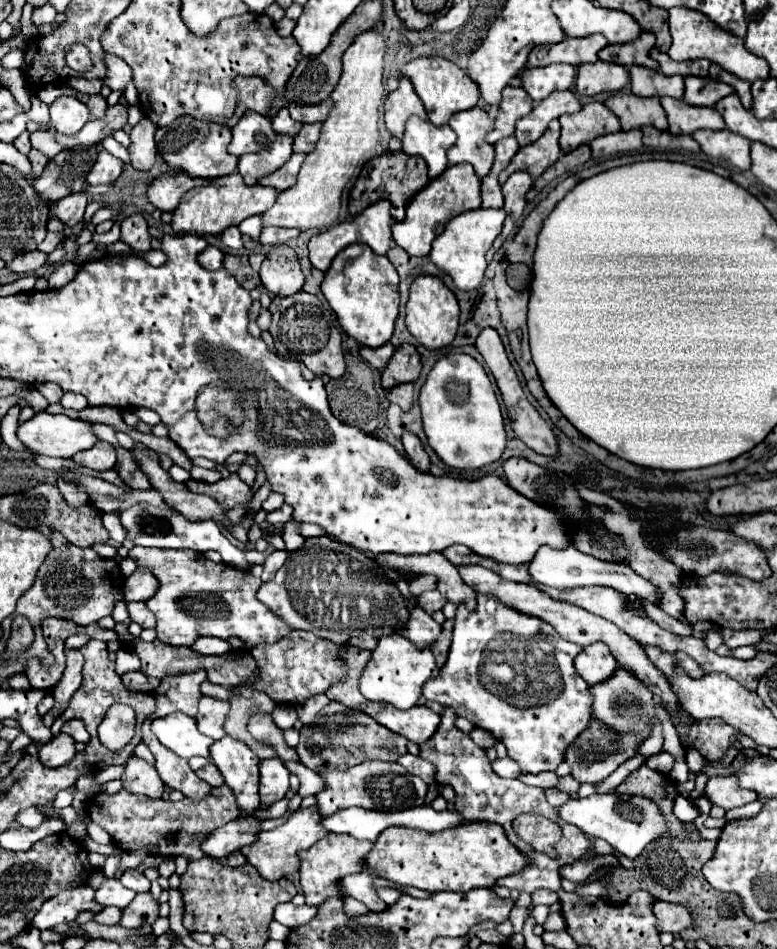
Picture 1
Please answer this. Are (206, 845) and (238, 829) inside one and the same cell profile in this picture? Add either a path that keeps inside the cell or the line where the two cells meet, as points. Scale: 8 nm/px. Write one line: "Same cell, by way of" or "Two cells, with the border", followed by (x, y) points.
Same cell, by way of (233, 832)

